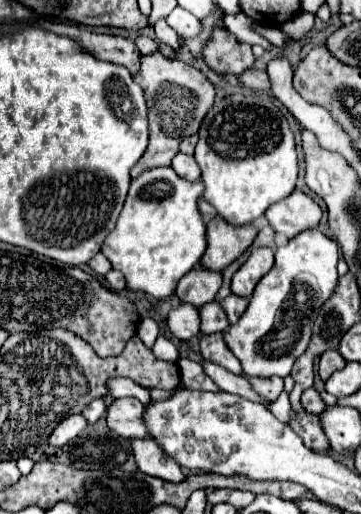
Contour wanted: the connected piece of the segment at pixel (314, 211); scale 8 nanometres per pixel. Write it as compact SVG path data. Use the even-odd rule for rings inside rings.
M295 189L289 197L281 199L279 203L273 203L265 211L265 217L277 233L283 233L291 239L297 233L319 225L321 207L309 195Z

